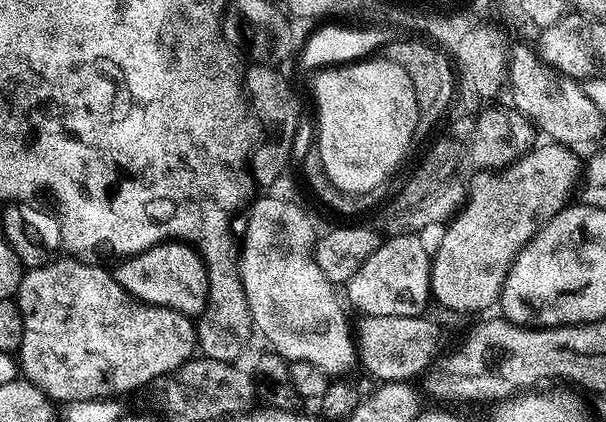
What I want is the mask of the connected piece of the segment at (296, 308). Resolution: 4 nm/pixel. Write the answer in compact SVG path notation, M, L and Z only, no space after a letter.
M264 196L264 197L261 198L261 200L256 200L256 201L255 200L256 199L253 199L251 201L250 207L247 209L247 212L249 211L248 212L248 225L246 225L245 228L244 228L244 240L243 240L243 236L242 236L242 243L239 245L239 248L238 248L238 259L240 261L240 277L242 278L242 286L244 287L244 293L246 294L246 302L248 303L248 309L250 310L250 314L252 315L252 322L253 322L255 331L257 333L261 332L261 334L264 335L266 339L268 339L267 347L269 349L271 349L271 351L276 352L277 354L279 354L279 356L283 356L285 360L287 360L289 362L291 362L293 360L297 360L298 362L310 362L310 366L318 366L318 370L322 370L330 378L344 378L344 377L347 377L347 376L344 376L344 375L346 375L347 372L350 371L352 367L354 369L357 367L358 353L356 351L356 344L355 344L355 341L354 341L353 333L351 332L351 329L350 329L350 324L349 324L349 328L348 328L348 320L347 320L346 317L344 317L345 305L342 303L342 300L341 300L342 305L340 305L340 300L339 300L338 297L336 297L337 289L326 278L326 274L322 274L322 270L318 270L318 262L316 261L316 258L315 258L315 255L314 255L314 245L315 245L315 243L316 243L316 241L318 239L317 233L315 233L315 234L312 233L312 224L311 224L311 222L308 221L307 214L304 213L303 210L300 209L298 205L291 204L291 202L288 201L288 200L279 200L279 198L276 197L276 196Z

